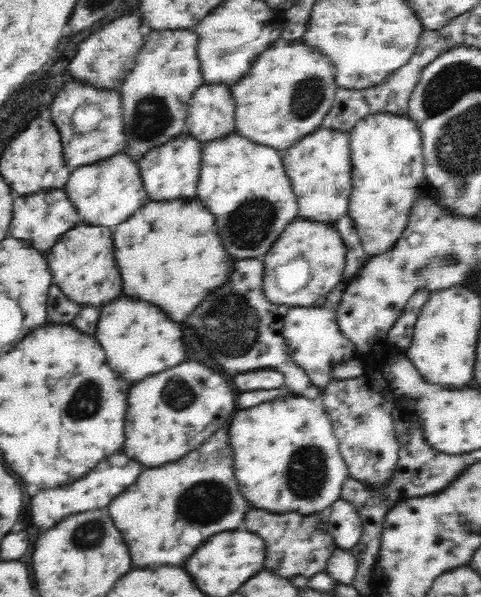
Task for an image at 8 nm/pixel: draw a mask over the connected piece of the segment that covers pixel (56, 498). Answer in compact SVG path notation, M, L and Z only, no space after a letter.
M124 453L110 455L94 471L86 473L80 481L66 485L66 487L50 489L50 491L38 491L30 503L30 513L32 513L34 525L50 529L50 527L54 527L54 523L60 523L64 519L64 515L106 507L116 495L120 495L124 489L128 489L132 483L136 483L136 479L142 471L144 471L144 467L138 461L126 457Z

